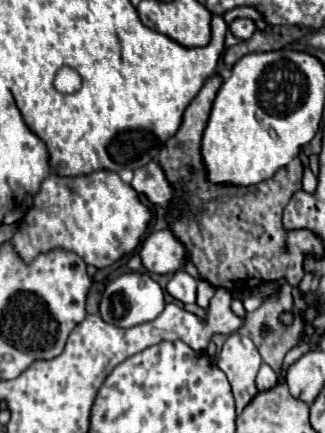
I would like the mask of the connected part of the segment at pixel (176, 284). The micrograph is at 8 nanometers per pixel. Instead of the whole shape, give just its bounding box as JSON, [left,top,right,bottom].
[166,272,198,304]

